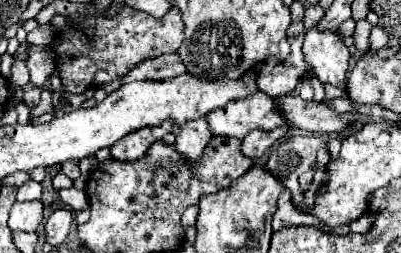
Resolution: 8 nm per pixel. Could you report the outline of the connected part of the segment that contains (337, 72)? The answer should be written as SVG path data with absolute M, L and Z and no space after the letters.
M313 27L305 35L303 53L305 61L309 61L315 67L315 73L321 83L329 83L339 89L345 87L349 49L337 35Z

